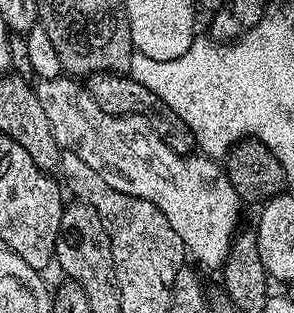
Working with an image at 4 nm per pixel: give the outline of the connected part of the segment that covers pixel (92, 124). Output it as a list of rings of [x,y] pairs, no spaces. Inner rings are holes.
[[[62,74],[48,80],[40,79],[34,85],[34,89],[37,98],[41,98],[41,106],[49,118],[49,126],[53,126],[53,138],[57,138],[63,152],[77,154],[77,158],[81,158],[81,162],[97,170],[97,174],[101,174],[101,178],[105,178],[105,182],[109,182],[113,190],[121,190],[121,194],[153,202],[153,206],[157,206],[157,210],[161,210],[161,214],[169,218],[169,226],[177,230],[177,238],[181,238],[184,249],[190,255],[192,252],[207,268],[222,269],[231,249],[231,242],[241,228],[241,201],[237,190],[233,190],[226,171],[220,165],[218,168],[214,159],[202,154],[182,156],[169,150],[169,146],[165,146],[162,138],[140,116],[105,114],[105,110],[101,110],[101,106],[93,102],[86,87],[70,75]]]

